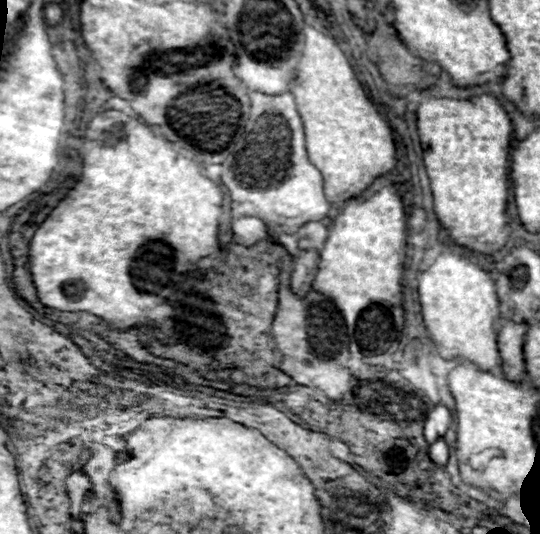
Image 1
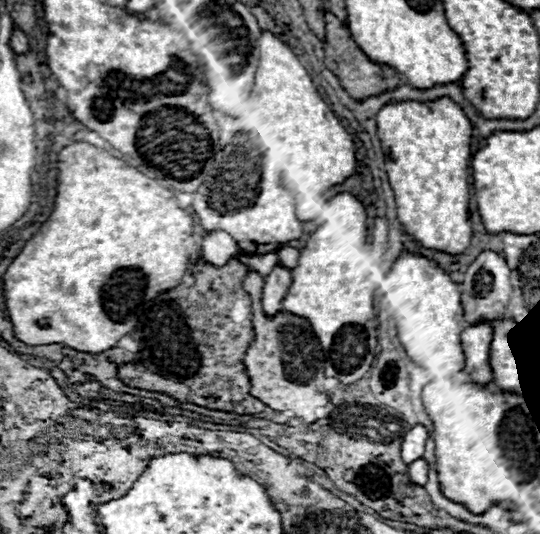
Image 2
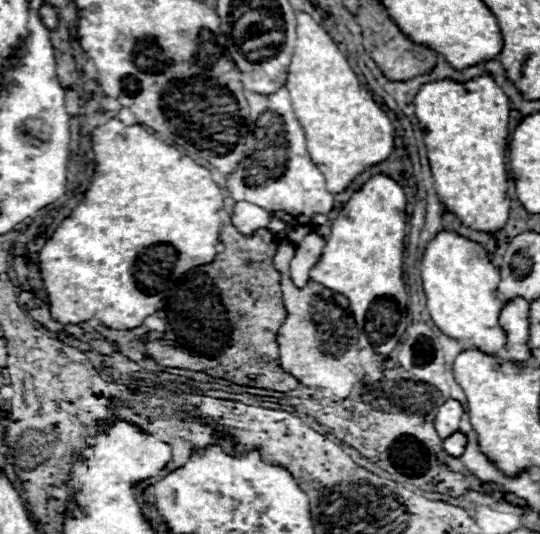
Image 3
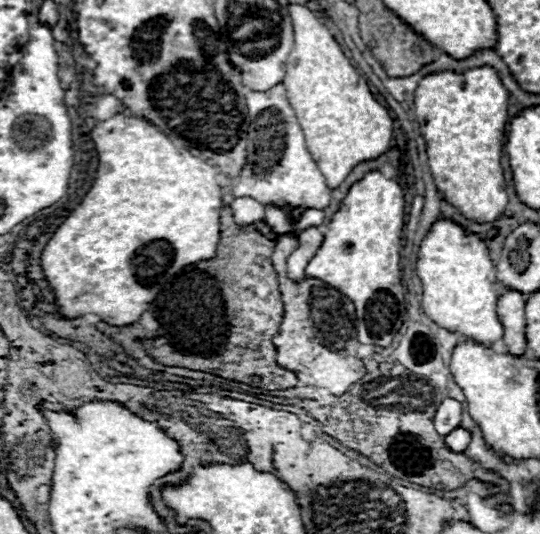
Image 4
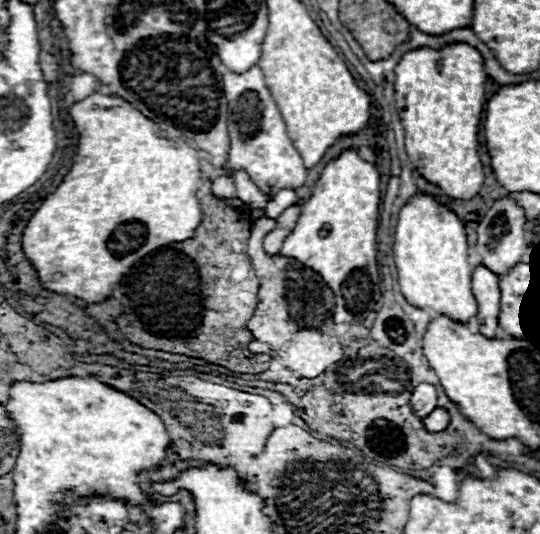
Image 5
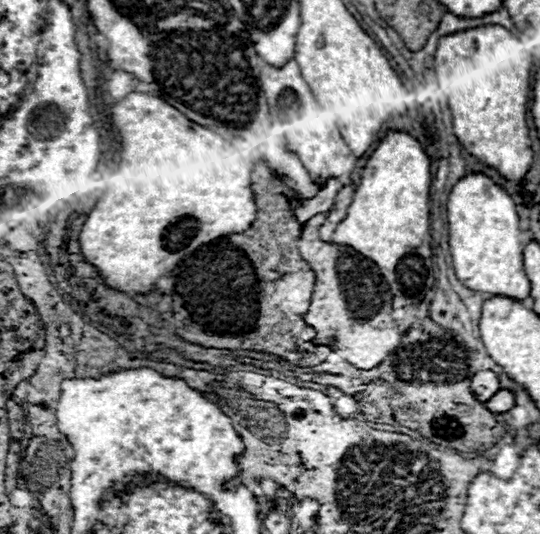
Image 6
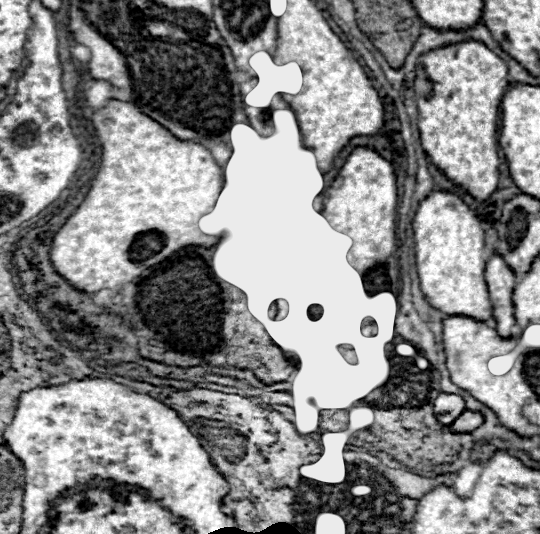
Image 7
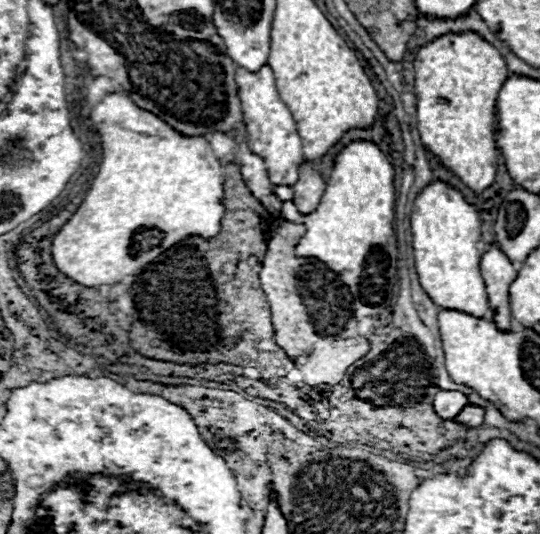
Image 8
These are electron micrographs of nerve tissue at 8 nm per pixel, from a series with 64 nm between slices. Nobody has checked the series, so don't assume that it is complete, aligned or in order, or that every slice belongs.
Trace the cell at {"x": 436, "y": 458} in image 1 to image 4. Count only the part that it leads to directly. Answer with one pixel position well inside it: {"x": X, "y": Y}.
{"x": 461, "y": 438}

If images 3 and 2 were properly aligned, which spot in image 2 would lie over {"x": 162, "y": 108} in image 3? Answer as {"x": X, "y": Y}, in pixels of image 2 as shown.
{"x": 130, "y": 128}

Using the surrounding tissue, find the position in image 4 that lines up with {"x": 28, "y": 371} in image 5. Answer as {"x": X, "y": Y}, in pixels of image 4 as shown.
{"x": 52, "y": 389}

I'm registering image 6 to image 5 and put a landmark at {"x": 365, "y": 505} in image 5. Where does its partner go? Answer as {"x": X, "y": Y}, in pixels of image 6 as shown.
{"x": 430, "y": 495}

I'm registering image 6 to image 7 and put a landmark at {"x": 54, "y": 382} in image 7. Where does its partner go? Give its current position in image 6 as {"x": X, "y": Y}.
{"x": 90, "y": 367}

